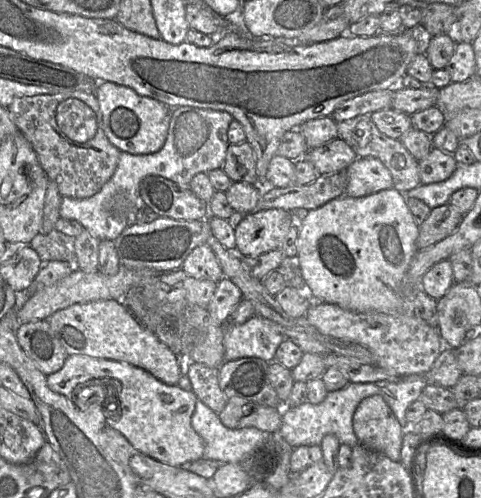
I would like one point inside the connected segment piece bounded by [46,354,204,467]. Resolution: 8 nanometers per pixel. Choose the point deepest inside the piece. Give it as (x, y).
(155, 417)

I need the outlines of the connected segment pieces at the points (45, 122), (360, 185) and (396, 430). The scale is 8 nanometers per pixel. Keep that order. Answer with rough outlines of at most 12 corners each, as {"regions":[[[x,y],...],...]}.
{"regions":[[[94,93],[7,108],[64,197],[93,196],[120,156]],[[357,157],[346,169],[345,195],[393,188],[380,160]],[[382,396],[353,415],[361,445],[400,462],[403,435]]]}

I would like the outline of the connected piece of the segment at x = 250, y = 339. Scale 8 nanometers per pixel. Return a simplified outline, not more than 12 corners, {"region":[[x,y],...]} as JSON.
{"region":[[258,314],[224,326],[224,361],[276,361],[280,324]]}

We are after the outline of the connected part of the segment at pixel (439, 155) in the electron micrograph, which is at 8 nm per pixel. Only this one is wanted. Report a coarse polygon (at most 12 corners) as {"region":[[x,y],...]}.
{"region":[[432,147],[418,165],[420,183],[446,180],[458,163]]}

